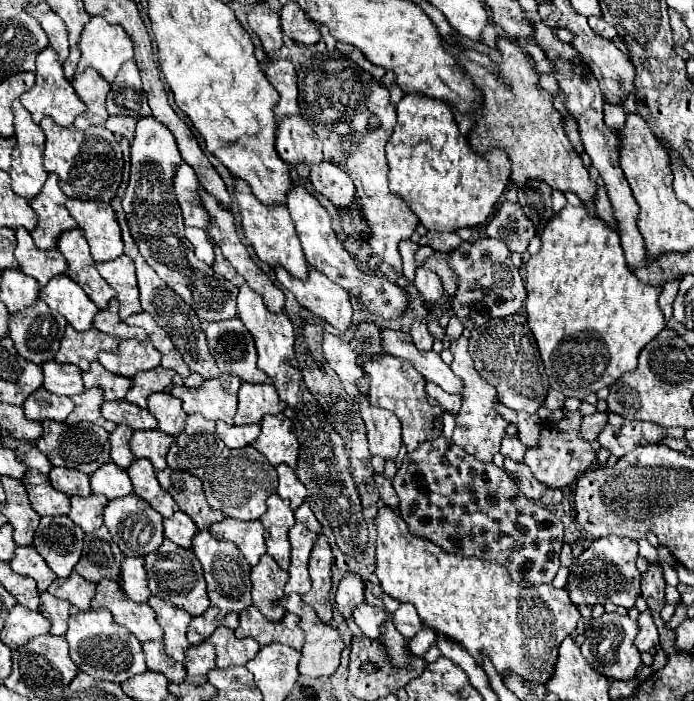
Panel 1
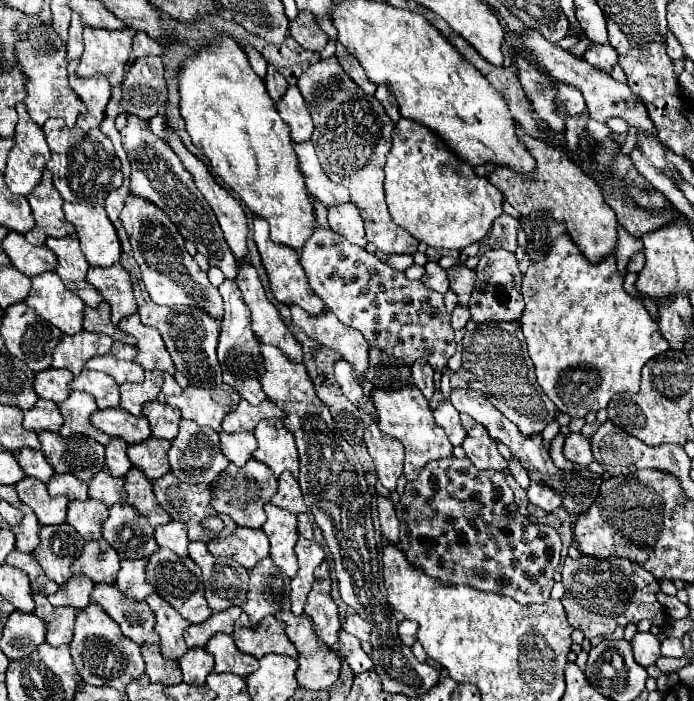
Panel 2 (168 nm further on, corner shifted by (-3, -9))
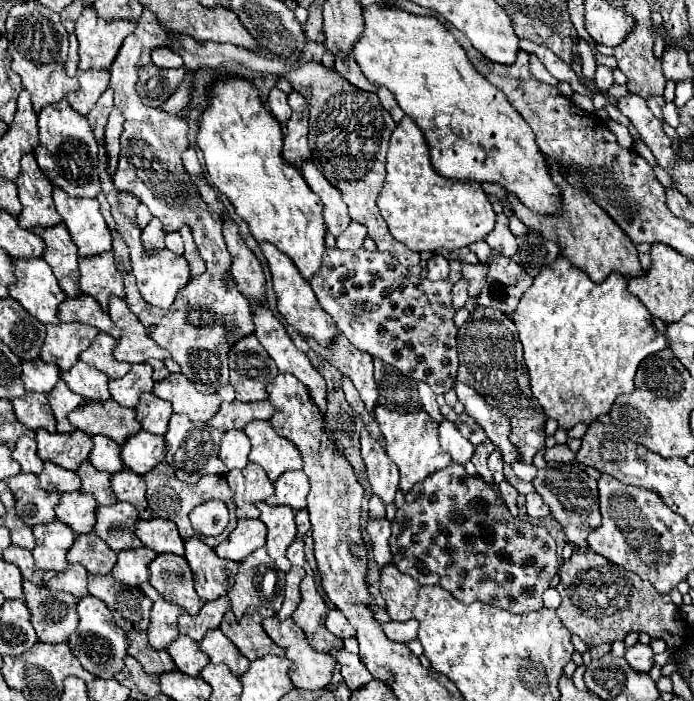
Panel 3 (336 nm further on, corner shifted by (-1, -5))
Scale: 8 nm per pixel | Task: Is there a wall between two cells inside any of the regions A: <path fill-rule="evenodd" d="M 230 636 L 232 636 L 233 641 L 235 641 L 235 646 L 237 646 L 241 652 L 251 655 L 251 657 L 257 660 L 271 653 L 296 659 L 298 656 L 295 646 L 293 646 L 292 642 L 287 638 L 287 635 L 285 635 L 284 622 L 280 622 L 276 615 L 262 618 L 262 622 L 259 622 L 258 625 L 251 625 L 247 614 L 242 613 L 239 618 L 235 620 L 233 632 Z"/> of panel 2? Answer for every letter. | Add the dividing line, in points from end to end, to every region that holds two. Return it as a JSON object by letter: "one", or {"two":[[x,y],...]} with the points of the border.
{"A":"one"}

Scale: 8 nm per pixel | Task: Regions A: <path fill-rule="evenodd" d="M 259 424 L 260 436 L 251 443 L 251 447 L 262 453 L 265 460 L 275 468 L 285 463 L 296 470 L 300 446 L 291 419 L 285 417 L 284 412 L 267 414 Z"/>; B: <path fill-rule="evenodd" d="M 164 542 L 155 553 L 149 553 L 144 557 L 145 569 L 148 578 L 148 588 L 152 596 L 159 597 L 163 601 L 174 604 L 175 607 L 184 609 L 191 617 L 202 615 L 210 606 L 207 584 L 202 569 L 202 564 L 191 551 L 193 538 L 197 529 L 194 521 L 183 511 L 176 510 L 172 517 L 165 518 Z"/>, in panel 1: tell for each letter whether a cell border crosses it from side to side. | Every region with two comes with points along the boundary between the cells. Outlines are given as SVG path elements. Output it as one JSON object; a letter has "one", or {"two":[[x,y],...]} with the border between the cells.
{"A":"one","B":{"two":[[165,538],[167,537],[175,544],[190,549]]}}

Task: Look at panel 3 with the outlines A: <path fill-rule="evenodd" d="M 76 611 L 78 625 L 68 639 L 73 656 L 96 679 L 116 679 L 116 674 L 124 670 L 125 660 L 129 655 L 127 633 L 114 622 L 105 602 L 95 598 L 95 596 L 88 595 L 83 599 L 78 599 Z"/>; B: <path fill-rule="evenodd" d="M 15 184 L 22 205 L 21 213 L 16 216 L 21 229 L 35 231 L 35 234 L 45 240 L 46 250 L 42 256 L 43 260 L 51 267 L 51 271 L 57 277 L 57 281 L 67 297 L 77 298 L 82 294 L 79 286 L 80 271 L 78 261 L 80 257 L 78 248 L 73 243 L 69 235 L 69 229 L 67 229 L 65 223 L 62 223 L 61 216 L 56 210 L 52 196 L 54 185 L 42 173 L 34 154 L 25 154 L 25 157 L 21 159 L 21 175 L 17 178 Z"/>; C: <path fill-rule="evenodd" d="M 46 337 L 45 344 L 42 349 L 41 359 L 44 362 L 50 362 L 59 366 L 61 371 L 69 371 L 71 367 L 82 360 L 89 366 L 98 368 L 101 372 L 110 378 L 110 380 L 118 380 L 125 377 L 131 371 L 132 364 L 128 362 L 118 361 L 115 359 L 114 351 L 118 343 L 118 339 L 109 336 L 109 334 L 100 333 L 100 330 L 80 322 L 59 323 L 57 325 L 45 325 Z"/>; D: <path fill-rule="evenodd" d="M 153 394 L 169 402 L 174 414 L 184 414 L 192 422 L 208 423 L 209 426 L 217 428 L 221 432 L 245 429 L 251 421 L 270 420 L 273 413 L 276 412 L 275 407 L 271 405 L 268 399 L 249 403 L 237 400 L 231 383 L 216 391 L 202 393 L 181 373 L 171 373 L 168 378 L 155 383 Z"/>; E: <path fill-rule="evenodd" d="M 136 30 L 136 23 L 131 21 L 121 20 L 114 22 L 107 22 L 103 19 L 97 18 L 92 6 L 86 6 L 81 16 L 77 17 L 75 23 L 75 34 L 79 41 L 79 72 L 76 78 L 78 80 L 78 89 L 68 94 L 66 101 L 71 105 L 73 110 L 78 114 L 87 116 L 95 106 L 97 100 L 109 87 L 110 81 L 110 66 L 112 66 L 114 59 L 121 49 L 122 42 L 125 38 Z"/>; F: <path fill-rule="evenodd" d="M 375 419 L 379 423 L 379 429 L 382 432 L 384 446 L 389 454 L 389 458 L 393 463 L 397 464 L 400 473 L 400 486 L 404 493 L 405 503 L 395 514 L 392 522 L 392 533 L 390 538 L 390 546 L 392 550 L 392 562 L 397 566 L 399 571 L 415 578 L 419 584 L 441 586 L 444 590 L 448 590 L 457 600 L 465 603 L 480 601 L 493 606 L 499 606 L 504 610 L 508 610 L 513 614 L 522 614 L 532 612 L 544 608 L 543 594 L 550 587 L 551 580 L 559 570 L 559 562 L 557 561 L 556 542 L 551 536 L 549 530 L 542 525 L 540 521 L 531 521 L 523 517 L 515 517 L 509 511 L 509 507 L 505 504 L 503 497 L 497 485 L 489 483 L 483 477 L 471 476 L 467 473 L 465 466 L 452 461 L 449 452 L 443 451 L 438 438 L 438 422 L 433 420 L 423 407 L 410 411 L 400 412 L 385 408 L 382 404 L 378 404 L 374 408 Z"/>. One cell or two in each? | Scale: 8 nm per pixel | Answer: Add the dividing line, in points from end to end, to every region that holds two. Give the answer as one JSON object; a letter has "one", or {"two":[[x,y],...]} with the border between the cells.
{"A":"one","B":{"two":[[61,223],[59,222],[48,228],[40,227],[33,230]]},"C":{"two":[[100,333],[78,356],[80,359]]},"D":{"two":[[235,399],[224,401],[208,422]]},"E":{"two":[[79,70],[100,68],[109,71]]},"F":{"two":[[452,461],[446,466],[432,471],[404,493]]}}

